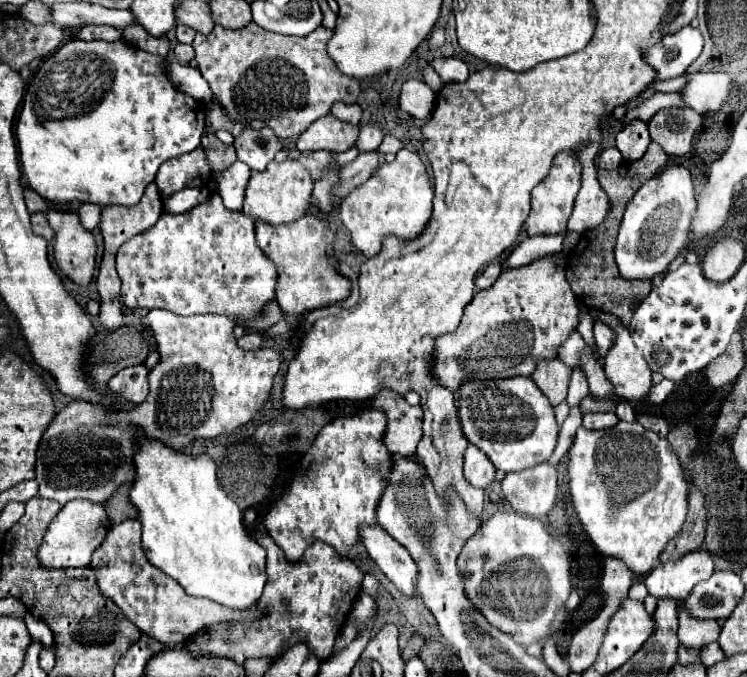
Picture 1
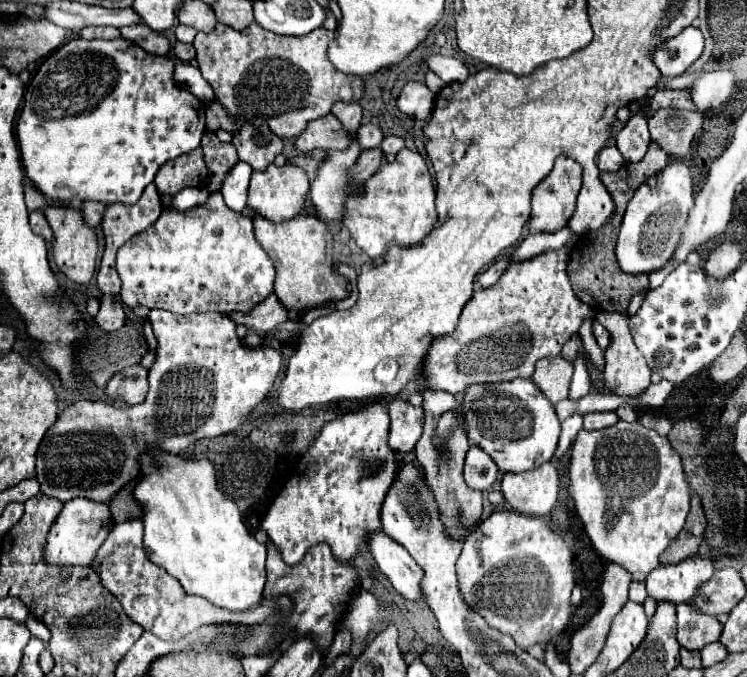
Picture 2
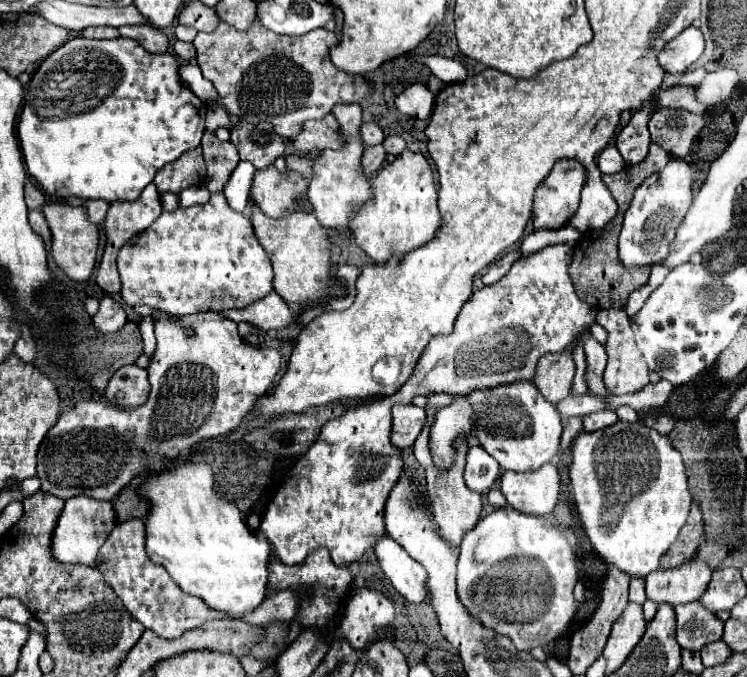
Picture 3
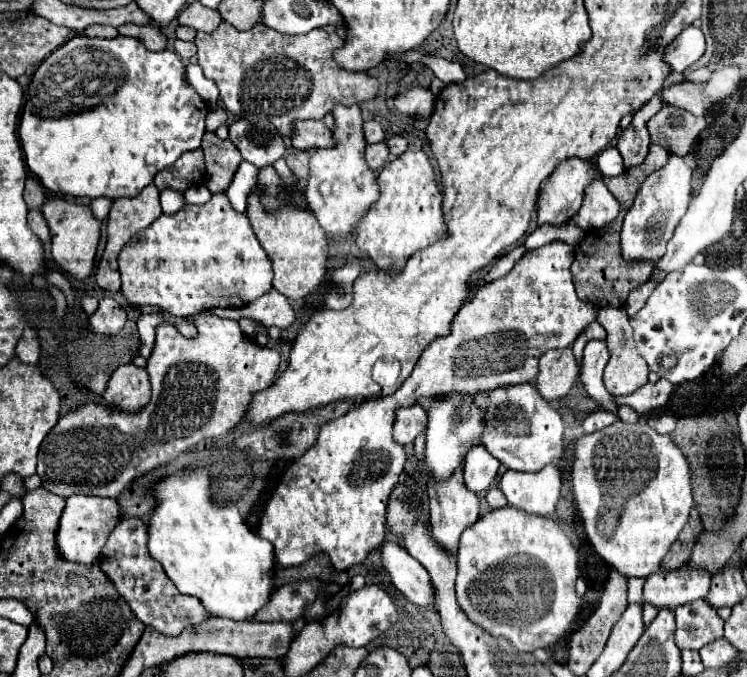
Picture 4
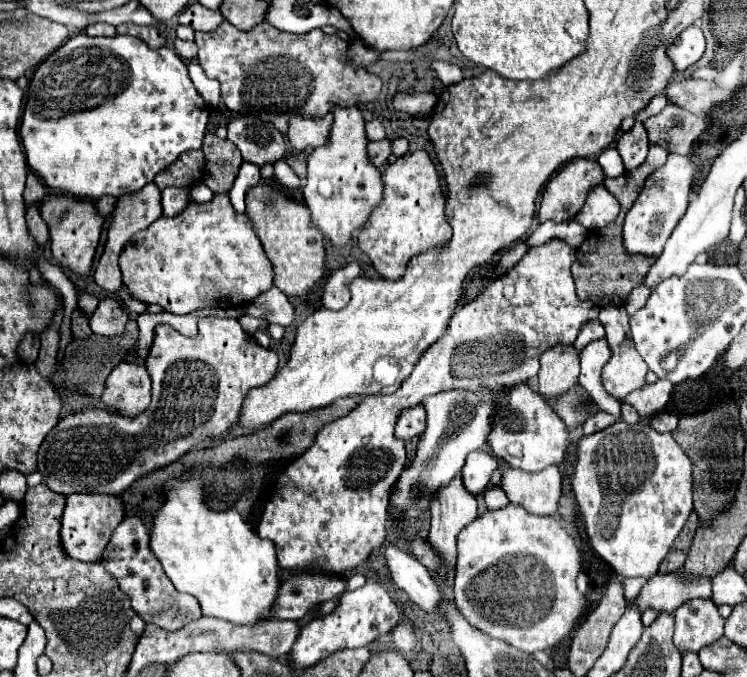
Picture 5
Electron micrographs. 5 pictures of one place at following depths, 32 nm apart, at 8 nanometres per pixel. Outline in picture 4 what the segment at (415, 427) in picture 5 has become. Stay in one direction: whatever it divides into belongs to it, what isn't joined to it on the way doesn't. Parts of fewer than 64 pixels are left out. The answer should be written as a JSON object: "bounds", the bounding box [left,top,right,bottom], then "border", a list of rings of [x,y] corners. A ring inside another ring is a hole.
{"bounds":[394,404,428,444],"border":[[[420,404],[410,406],[410,408],[400,408],[396,414],[396,422],[394,422],[396,442],[400,444],[412,442],[420,432],[424,432],[426,420],[428,420],[426,410]]]}

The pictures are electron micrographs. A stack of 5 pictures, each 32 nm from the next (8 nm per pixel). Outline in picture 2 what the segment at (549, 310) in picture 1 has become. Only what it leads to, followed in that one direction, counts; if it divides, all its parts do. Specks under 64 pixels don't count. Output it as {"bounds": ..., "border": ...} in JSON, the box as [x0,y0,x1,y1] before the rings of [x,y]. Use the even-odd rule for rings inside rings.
{"bounds":[420,246,596,396],"border":[[[566,246],[546,250],[530,260],[514,262],[494,286],[474,292],[460,314],[456,330],[432,340],[422,364],[424,374],[420,374],[424,386],[460,396],[474,384],[532,378],[540,358],[560,354],[562,346],[578,334],[584,320],[594,320],[596,316],[574,294],[566,272],[568,260],[570,248]]]}

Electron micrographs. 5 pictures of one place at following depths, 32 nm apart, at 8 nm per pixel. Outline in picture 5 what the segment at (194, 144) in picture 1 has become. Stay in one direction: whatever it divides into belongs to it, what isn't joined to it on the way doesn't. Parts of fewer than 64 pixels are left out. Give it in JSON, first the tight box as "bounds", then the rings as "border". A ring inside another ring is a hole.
{"bounds":[20,34,208,198],"border":[[[78,34],[78,36],[70,38],[64,46],[60,46],[54,54],[50,54],[36,68],[36,72],[30,80],[30,86],[28,86],[28,94],[26,94],[26,106],[24,106],[24,116],[22,116],[22,124],[20,124],[20,138],[22,138],[22,146],[26,152],[30,170],[34,174],[38,174],[46,186],[60,190],[60,192],[68,192],[78,198],[100,198],[104,194],[118,198],[122,194],[136,192],[144,184],[152,182],[154,176],[158,172],[162,172],[168,164],[172,164],[184,150],[200,148],[204,132],[206,132],[206,124],[208,124],[208,104],[196,92],[192,80],[188,78],[186,64],[172,48],[162,46],[158,50],[152,50],[144,42],[140,42],[140,38],[120,36],[120,34],[110,36],[110,38],[92,38],[88,34]]]}

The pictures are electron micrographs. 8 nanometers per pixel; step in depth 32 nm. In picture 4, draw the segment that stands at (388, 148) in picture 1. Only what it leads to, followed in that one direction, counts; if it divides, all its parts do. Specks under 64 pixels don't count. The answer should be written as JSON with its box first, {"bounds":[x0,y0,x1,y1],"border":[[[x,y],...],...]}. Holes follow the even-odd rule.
{"bounds":[388,136,408,156],"border":[[[394,136],[394,138],[388,138],[388,148],[390,148],[390,152],[394,156],[400,156],[400,154],[404,154],[408,150],[408,142],[402,136]]]}

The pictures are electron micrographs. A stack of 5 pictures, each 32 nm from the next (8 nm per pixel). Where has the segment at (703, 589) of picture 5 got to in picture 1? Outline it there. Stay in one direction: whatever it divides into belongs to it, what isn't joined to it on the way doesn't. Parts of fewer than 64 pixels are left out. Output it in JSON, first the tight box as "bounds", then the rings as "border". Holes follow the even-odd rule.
{"bounds":[644,550,714,602],"border":[[[696,550],[682,560],[662,564],[656,570],[664,570],[664,576],[652,572],[644,578],[648,594],[678,602],[686,600],[698,582],[704,582],[714,574],[714,562],[706,550]]]}

